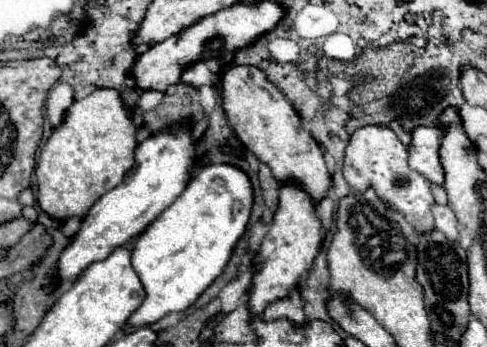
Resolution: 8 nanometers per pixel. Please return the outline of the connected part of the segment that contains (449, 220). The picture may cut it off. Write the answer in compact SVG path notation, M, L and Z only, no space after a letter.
M434 206L432 214L434 214L436 230L444 232L444 236L450 242L456 242L458 240L458 230L456 230L456 214L452 212L452 208L450 206Z

